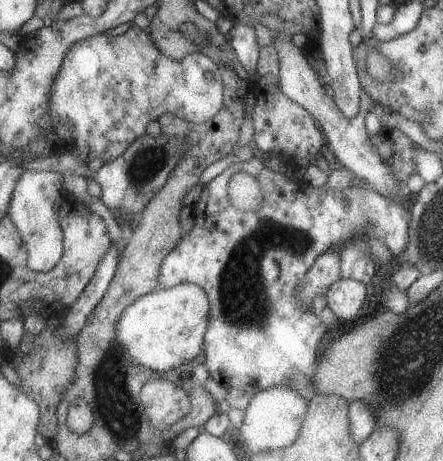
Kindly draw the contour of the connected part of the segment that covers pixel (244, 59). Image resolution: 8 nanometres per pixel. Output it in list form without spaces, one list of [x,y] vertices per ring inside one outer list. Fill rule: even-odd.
[[[232,24],[227,36],[240,64],[250,77],[253,76],[259,59],[258,38],[256,38],[255,29],[248,25]]]

